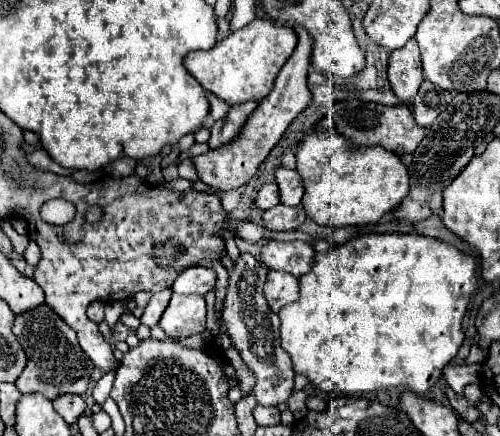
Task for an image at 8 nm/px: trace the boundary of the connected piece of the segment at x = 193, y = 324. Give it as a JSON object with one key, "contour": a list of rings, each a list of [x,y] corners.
{"contour":[[[172,294],[158,326],[172,338],[188,338],[206,330],[206,300],[204,296]]]}

